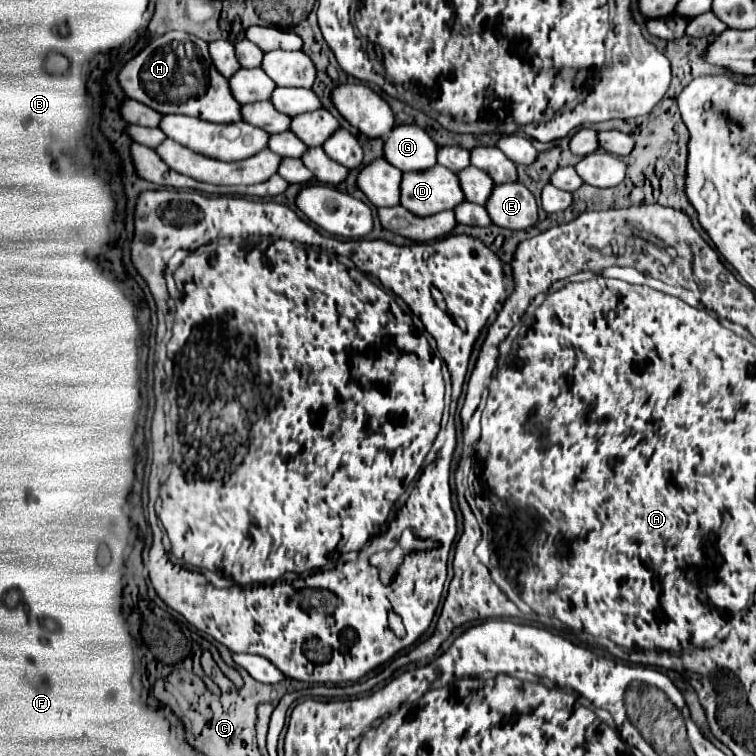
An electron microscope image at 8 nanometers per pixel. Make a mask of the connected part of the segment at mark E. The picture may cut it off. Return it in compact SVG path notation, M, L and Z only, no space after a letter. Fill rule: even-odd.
M521 183L495 185L485 209L491 221L505 229L529 229L537 223L537 201Z

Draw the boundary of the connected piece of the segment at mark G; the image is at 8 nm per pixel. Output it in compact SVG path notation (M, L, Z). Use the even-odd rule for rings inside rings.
M395 125L389 135L383 135L383 157L401 171L421 171L437 163L437 145L417 125Z

